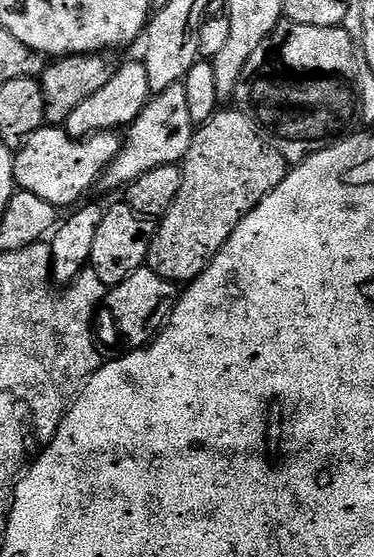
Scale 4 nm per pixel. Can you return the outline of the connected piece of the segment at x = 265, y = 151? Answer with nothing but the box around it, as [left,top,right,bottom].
[146,108,288,284]

